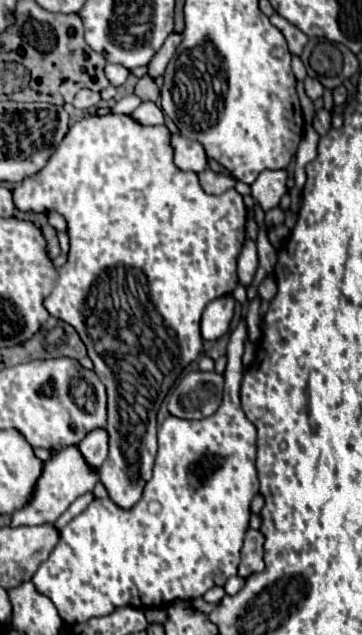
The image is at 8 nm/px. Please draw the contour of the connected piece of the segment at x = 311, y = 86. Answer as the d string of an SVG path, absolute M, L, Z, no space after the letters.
M307 77L307 79L305 79L305 91L307 91L307 95L315 101L315 99L319 99L319 97L323 95L323 85L321 85L317 79Z

